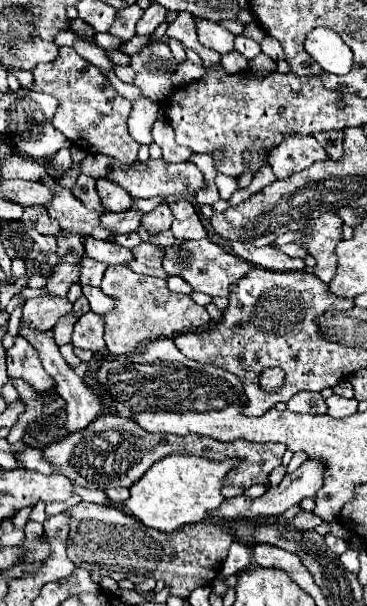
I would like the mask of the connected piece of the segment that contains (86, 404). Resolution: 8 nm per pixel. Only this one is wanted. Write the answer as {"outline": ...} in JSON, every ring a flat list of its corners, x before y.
{"outline":[[22,322,20,334,22,334,28,342,32,342,32,346,38,350,38,354,40,354,40,358,42,358,44,370,54,378,54,382,56,382,56,392,58,392,58,396,64,398,64,402,66,402,66,414,68,414,68,418,66,418,66,432,68,432,68,434,74,434,76,430,86,428,86,426,102,412,104,404,94,396,94,392,84,384,84,380,82,380,78,374,74,374,74,370,64,362,58,346,54,344,54,334,52,334,52,330,46,330,46,332,42,332,42,330,32,330,32,324,30,324,30,322]]}

